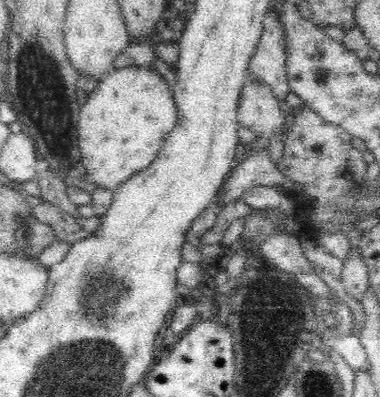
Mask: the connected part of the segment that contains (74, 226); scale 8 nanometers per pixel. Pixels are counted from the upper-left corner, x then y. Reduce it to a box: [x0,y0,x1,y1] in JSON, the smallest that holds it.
[32,202,88,244]

